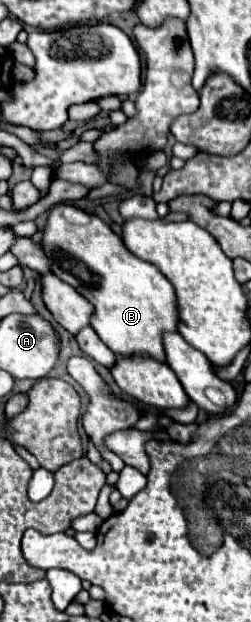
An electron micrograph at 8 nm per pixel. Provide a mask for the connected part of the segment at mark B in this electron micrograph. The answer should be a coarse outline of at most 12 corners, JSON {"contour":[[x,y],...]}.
{"contour":[[50,209],[52,273],[120,357],[166,361],[170,281],[96,215]]}

